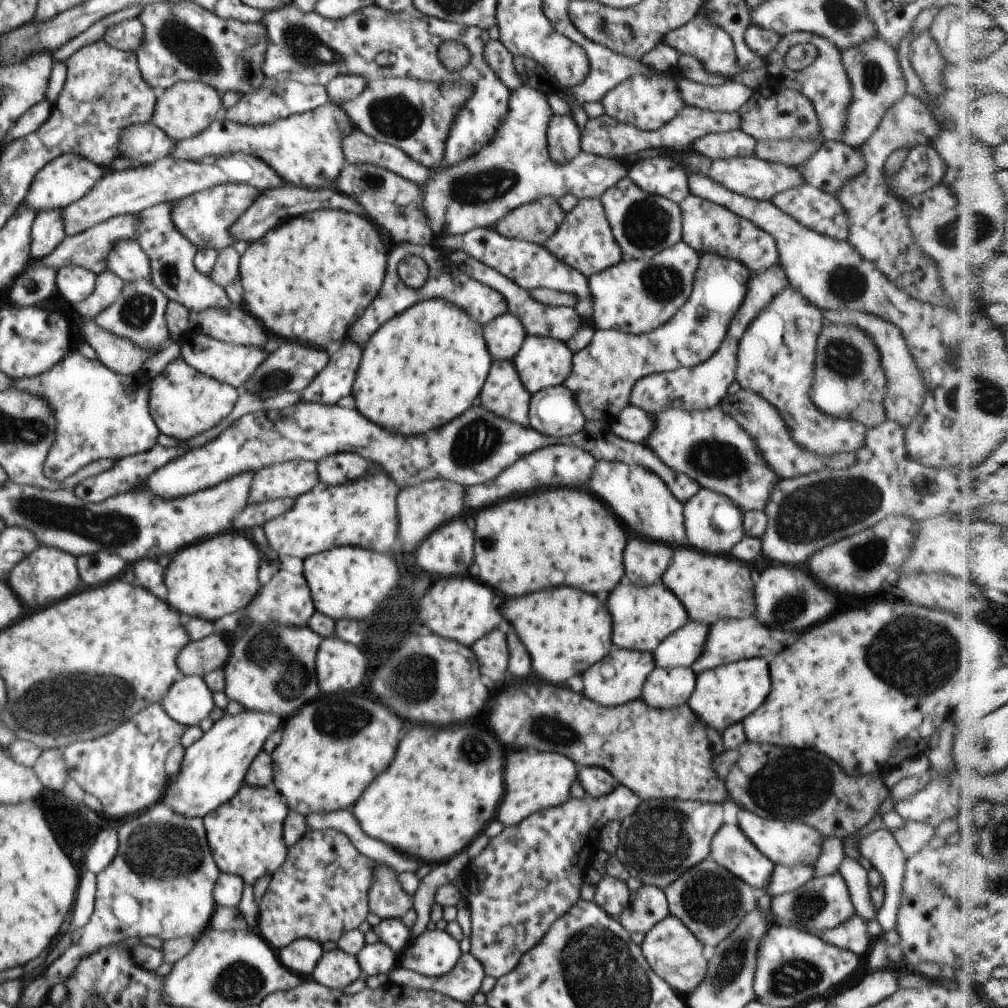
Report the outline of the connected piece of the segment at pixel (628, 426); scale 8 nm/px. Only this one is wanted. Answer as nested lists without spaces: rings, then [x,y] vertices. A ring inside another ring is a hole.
[[[632,404],[626,405],[609,425],[610,432],[637,443],[646,443],[653,428],[653,414]]]

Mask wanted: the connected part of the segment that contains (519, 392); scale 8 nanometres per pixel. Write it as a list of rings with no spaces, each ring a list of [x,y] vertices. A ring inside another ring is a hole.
[[[493,361],[477,400],[478,406],[500,418],[529,426],[531,394],[524,388],[515,366],[510,361]]]

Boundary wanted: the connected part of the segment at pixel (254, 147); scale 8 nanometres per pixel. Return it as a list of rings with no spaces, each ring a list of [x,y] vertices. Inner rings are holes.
[[[328,102],[318,109],[258,126],[229,121],[225,110],[222,107],[217,117],[200,134],[175,141],[170,157],[199,161],[204,157],[228,153],[249,154],[263,160],[290,185],[309,189],[335,188],[340,171],[348,163],[343,153],[343,139],[356,128],[340,105]]]

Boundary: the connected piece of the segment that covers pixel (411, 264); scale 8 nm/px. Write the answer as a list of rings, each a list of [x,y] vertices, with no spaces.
[[[400,243],[387,256],[387,273],[383,282],[384,288],[380,290],[376,300],[366,308],[366,312],[360,315],[360,318],[354,322],[352,328],[347,332],[347,336],[340,341],[342,344],[344,340],[355,342],[357,345],[364,346],[370,336],[390,318],[394,318],[396,314],[404,312],[406,308],[422,302],[422,300],[430,299],[446,299],[449,303],[455,304],[462,309],[473,321],[476,321],[482,326],[487,325],[491,320],[498,318],[500,315],[508,313],[506,299],[496,290],[490,288],[488,285],[482,284],[480,281],[474,280],[472,277],[468,278],[466,274],[462,274],[458,268],[454,270],[454,262],[451,260],[450,252],[442,248],[437,248],[432,245],[413,245],[412,243]]]

